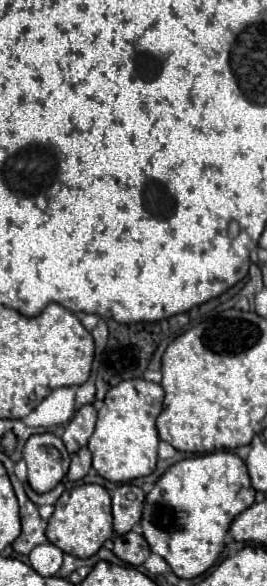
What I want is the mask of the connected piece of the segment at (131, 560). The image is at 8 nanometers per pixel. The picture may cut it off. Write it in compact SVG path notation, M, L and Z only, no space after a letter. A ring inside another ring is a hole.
M127 532L123 536L117 536L113 552L117 558L131 566L141 566L151 554L147 540L139 532Z

